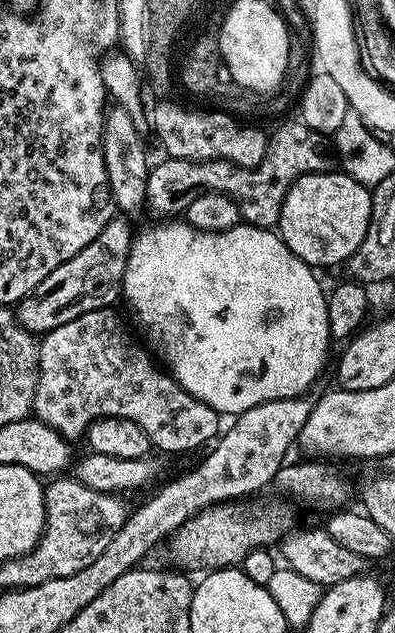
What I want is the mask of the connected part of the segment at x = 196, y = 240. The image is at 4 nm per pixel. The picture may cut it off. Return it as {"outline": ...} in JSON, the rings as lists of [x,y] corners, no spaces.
{"outline":[[[167,220],[164,226],[147,226],[131,239],[129,260],[125,264],[123,277],[122,301],[127,301],[135,322],[147,333],[146,345],[150,353],[165,367],[168,374],[185,388],[197,400],[209,404],[221,416],[234,416],[253,408],[257,404],[265,404],[269,400],[282,398],[298,398],[308,393],[307,389],[319,378],[323,365],[327,362],[327,353],[331,350],[333,339],[329,332],[329,312],[327,311],[327,294],[325,286],[319,283],[314,269],[302,262],[274,229],[262,226],[240,224],[228,230],[198,230],[186,220]]]}

